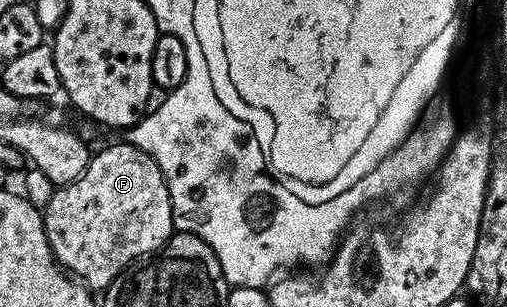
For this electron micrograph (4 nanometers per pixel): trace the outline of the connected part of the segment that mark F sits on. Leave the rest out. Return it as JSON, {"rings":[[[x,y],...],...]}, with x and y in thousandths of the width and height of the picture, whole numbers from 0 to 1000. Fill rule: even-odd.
{"rings":[[[245,466],[245,472],[211,472],[197,498],[189,495],[181,508],[179,524],[168,544],[152,586],[134,603],[118,603],[107,619],[108,632],[93,655],[93,671],[83,671],[85,697],[85,749],[93,769],[97,805],[105,818],[110,850],[138,899],[154,909],[170,938],[181,948],[201,948],[211,938],[215,922],[223,922],[227,899],[262,853],[276,847],[300,824],[312,824],[314,808],[321,801],[337,775],[337,762],[345,746],[345,704],[337,684],[337,651],[333,648],[333,622],[325,583],[318,570],[318,544],[310,544],[310,531],[286,492],[278,492],[268,472]]]}

